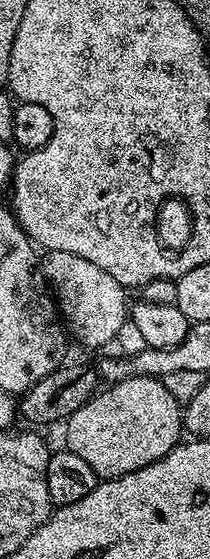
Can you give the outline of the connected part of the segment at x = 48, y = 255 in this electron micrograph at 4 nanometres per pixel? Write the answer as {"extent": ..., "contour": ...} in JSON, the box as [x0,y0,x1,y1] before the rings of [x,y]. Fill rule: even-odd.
{"extent":[41,251,129,349],"contour":[[[70,251],[44,252],[41,268],[70,336],[87,349],[111,345],[121,325],[129,320],[129,293],[124,285],[101,271],[101,267],[89,263],[89,259],[81,259],[81,255],[72,255]]]}

